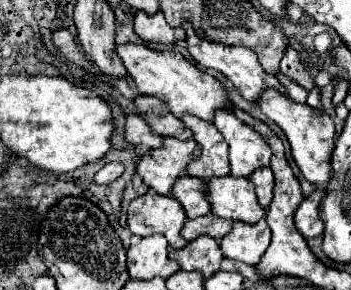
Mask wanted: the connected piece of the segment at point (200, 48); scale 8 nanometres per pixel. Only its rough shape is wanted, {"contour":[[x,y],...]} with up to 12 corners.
{"contour":[[183,23],[191,57],[223,73],[243,99],[285,87],[267,75],[255,51],[199,39]]}

